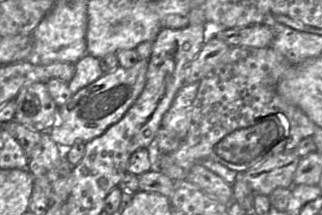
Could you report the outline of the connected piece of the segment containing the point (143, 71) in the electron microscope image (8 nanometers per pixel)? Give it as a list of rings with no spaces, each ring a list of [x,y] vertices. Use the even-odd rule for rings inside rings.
[[[140,59],[133,67],[118,66],[111,73],[72,95],[70,100],[58,110],[58,122],[48,132],[61,148],[70,148],[76,142],[88,142],[102,135],[110,126],[122,119],[137,100],[146,83],[148,59]]]

